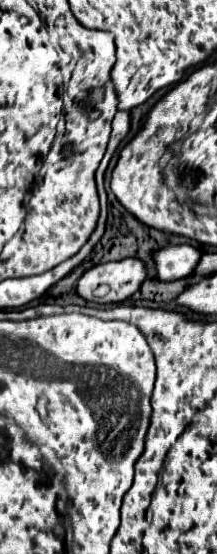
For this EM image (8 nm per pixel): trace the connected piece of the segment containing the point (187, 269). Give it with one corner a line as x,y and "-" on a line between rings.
169,245
155,251
157,277
161,281
177,281
195,273
201,251
191,245

